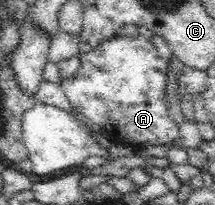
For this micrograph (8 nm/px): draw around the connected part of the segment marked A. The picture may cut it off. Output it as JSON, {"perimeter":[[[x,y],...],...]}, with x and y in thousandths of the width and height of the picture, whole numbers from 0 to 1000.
{"perimeter":[[[553,161],[428,249],[372,259],[367,278],[372,337],[274,410],[321,502],[423,600],[460,610],[530,688],[614,717],[823,693],[837,673],[828,610],[786,571],[753,488],[781,302],[740,268],[702,200],[651,166],[591,180]]]}

